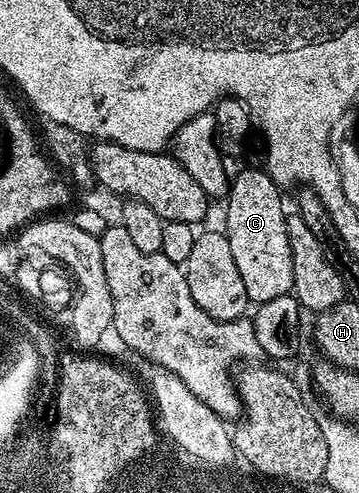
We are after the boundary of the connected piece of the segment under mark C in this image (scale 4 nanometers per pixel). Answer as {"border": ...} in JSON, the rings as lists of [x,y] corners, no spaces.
{"border":[[[259,167],[259,169],[243,169],[239,174],[234,174],[231,177],[231,192],[225,198],[225,204],[227,204],[227,226],[225,226],[225,232],[229,239],[229,247],[233,250],[233,259],[237,262],[237,271],[241,271],[241,283],[245,283],[247,299],[251,303],[277,299],[277,295],[285,295],[293,290],[293,259],[291,258],[289,235],[287,234],[288,214],[286,212],[283,213],[283,197],[279,193],[282,193],[280,186],[276,185],[274,179],[267,174],[266,168]]]}

